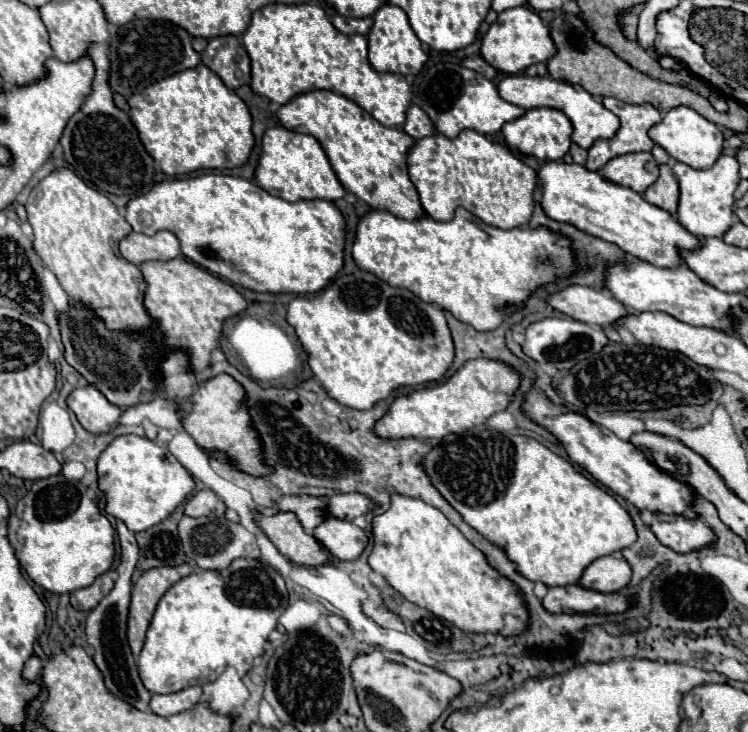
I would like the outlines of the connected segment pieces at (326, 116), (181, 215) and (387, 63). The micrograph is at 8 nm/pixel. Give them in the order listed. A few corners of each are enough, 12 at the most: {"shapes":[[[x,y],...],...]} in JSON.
{"shapes":[[[330,90],[278,110],[312,134],[342,186],[404,220],[426,216],[416,144]],[[200,174],[128,202],[134,232],[254,292],[316,294],[346,218]],[[384,4],[368,34],[378,72],[416,76],[426,54],[402,8]]]}

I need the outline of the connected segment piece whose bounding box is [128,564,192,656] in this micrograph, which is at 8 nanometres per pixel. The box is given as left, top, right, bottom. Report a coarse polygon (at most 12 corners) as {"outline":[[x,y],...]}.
{"outline":[[192,564],[146,570],[134,584],[128,640],[134,656],[164,592],[192,574]]}

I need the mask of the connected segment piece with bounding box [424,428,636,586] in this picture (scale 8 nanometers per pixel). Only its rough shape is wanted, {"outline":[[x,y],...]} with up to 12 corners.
{"outline":[[486,428],[424,466],[518,572],[576,584],[634,544],[562,456]]}

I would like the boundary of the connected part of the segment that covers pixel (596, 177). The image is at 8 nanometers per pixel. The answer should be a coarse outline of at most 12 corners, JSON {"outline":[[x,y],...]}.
{"outline":[[542,162],[544,212],[678,268],[702,242],[632,188]]}

